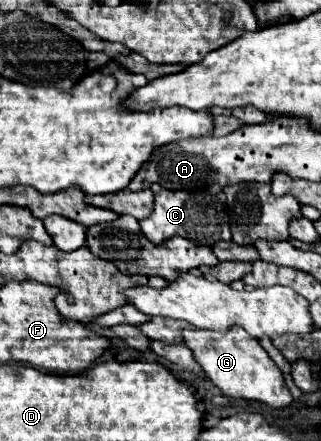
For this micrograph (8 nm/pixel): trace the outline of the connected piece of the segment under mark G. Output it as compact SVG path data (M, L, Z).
M233 326L227 332L213 332L213 330L199 330L199 328L185 328L183 344L193 352L195 360L201 364L209 380L221 388L225 396L231 398L245 398L245 400L259 400L267 406L281 408L293 402L289 388L283 382L281 370L269 358L269 354L261 348L259 340L249 336L243 328Z

